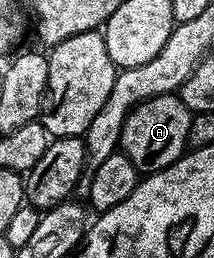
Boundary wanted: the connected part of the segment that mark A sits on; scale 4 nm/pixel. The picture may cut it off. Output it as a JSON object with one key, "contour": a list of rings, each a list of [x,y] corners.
{"contour":[[[164,93],[161,97],[139,103],[129,112],[123,123],[120,152],[125,153],[131,163],[135,163],[138,173],[157,173],[178,161],[186,152],[192,118],[193,113],[181,101],[180,96],[172,93]]]}

